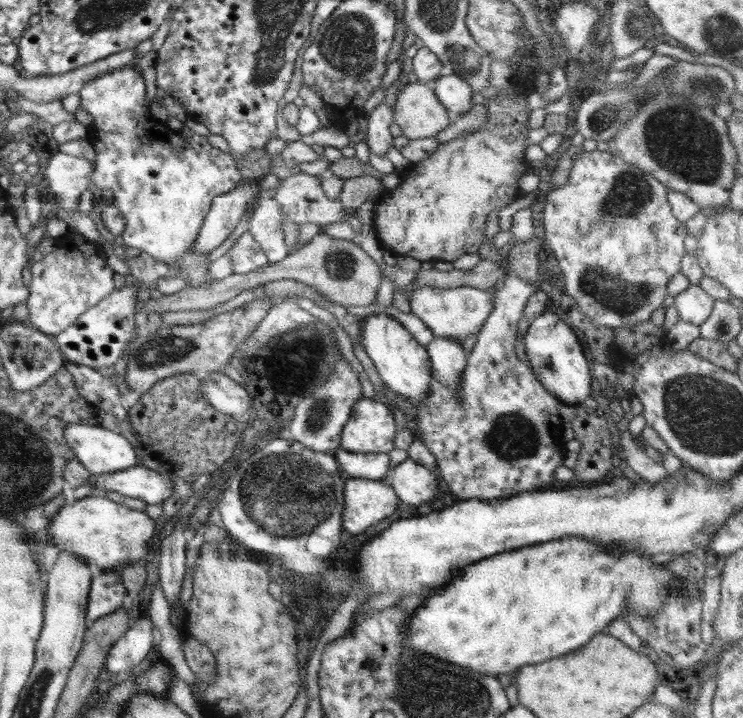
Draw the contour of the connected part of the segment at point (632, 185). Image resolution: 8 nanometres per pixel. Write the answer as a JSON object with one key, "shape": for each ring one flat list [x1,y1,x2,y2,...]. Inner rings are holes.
{"shape":[[584,151,582,152,572,167,570,175,568,175,567,183,564,186,556,187,551,190,546,196,546,204,542,214,542,224,544,224,544,246,552,249,554,258,558,260,558,266,561,270,565,282,565,293,571,296,579,309,592,320,595,319,598,326,615,329,619,326,636,326,650,320,650,315,654,310,662,306,664,298,667,294,668,281,681,269,681,262,684,253,684,240,687,233,687,228,682,221,679,221,673,214,670,208,670,203,667,201,667,186,664,186,658,180,655,180,650,174,642,171,639,167,631,165,630,162,625,162,618,156,613,155,610,151]]}

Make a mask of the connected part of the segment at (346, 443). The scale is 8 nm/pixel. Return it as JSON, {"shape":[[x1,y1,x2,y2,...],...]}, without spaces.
{"shape":[[363,397,354,404,341,432,341,446,351,453,389,453,396,434,394,415,386,403]]}

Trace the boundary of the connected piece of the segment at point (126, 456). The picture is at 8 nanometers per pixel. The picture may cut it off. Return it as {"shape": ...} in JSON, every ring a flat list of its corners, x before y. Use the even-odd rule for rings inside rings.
{"shape":[[74,423,67,426,63,437,75,457,92,475,138,465,134,445,117,430]]}

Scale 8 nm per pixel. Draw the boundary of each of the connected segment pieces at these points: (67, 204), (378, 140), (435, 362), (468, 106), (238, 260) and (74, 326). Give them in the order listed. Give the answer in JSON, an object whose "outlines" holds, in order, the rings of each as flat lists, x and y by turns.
{"outlines":[[[54,154,46,166,47,192,54,194,56,204,64,210,76,210,82,192,88,188,94,164,68,154]],[[380,102,368,118,368,132,365,138,370,154,386,157,388,148,393,146,394,138,390,133,393,111,386,102]],[[435,336,425,347,434,370,433,376,438,382,459,393,462,371,467,359,462,343,453,338]],[[443,73,434,80,434,95,451,114,464,114,473,108,473,90,458,75]],[[248,233,240,236,226,254,230,255,234,274,246,274,268,262,267,256,256,248,252,236]],[[125,285,120,289,115,289,112,294,106,295,106,298,103,298,96,306,86,310,85,313,75,318,70,326,67,326,60,334,55,335,55,344,60,352,74,364,82,364,82,366,90,366,94,369,112,366,117,363,124,356,123,350,126,345,138,335,135,332,138,326,134,322,134,315,136,314,135,304,140,296,142,296,142,292,135,285]]]}

